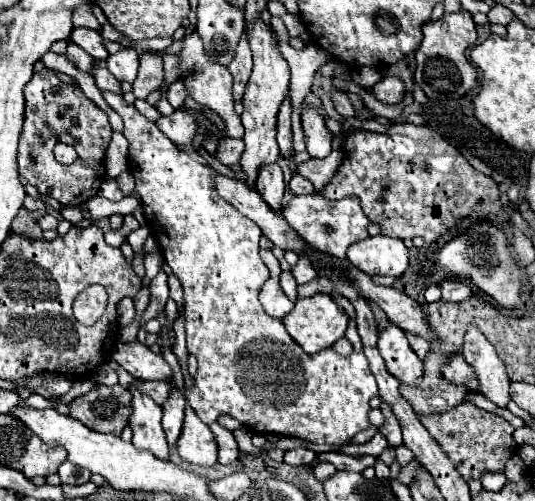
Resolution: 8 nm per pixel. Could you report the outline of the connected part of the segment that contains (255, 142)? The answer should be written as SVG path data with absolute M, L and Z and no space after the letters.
M257 19L253 23L253 27L249 29L249 45L253 51L253 73L249 77L247 83L247 91L243 97L243 127L245 127L245 135L243 135L243 143L245 143L245 151L241 155L241 169L247 175L247 187L255 189L255 179L259 175L259 169L271 163L277 163L279 157L279 147L275 141L275 133L277 133L277 111L281 101L285 99L287 91L289 91L289 65L283 59L283 55L277 49L277 41L275 35L271 31L271 27L267 23L263 23L261 19Z

